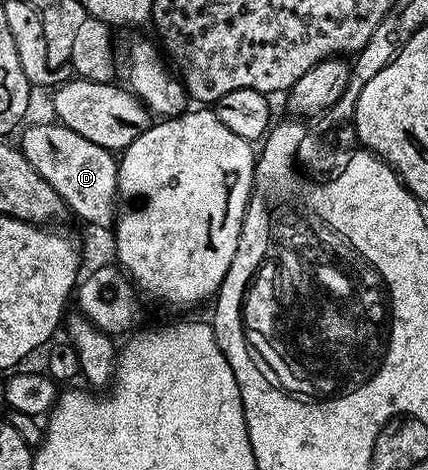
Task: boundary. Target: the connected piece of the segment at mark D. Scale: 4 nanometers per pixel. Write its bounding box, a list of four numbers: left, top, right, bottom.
[17,123,119,226]

